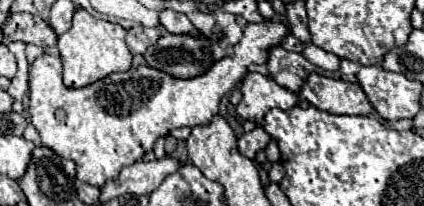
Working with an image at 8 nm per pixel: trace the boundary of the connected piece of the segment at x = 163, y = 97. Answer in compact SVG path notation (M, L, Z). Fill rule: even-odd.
M280 22L246 24L244 36L234 46L234 58L222 58L198 78L178 80L150 66L140 66L110 74L80 90L70 90L62 84L58 54L44 52L30 66L30 122L46 148L76 164L78 180L102 188L108 180L116 180L124 166L142 160L156 140L168 132L182 126L210 124L218 112L220 98L248 74L252 62L264 64L266 52L278 46L286 34L288 30Z

